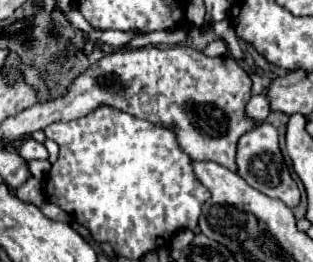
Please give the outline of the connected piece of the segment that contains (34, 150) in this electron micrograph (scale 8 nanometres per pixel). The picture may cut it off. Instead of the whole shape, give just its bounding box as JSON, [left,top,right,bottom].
[18,139,48,161]

